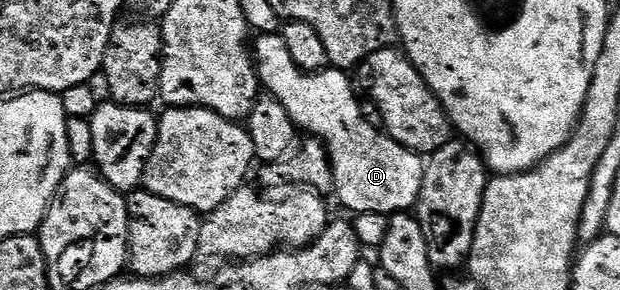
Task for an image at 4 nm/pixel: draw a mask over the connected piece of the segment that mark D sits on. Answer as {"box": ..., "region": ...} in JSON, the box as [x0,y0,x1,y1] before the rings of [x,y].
{"box":[251,32,425,215],"region":[[[280,32],[260,34],[252,42],[251,49],[255,54],[257,80],[263,86],[264,92],[279,103],[283,103],[283,107],[287,107],[287,115],[291,115],[293,124],[298,130],[325,142],[333,164],[333,191],[336,200],[341,200],[343,208],[350,209],[350,214],[353,215],[358,213],[392,215],[404,213],[416,206],[425,174],[422,154],[413,153],[398,141],[392,141],[389,134],[376,124],[369,125],[360,103],[357,102],[359,94],[348,72],[330,67],[322,69],[320,73],[304,73],[295,63],[295,59],[291,59],[290,53],[287,52],[287,43],[283,43]]]}

